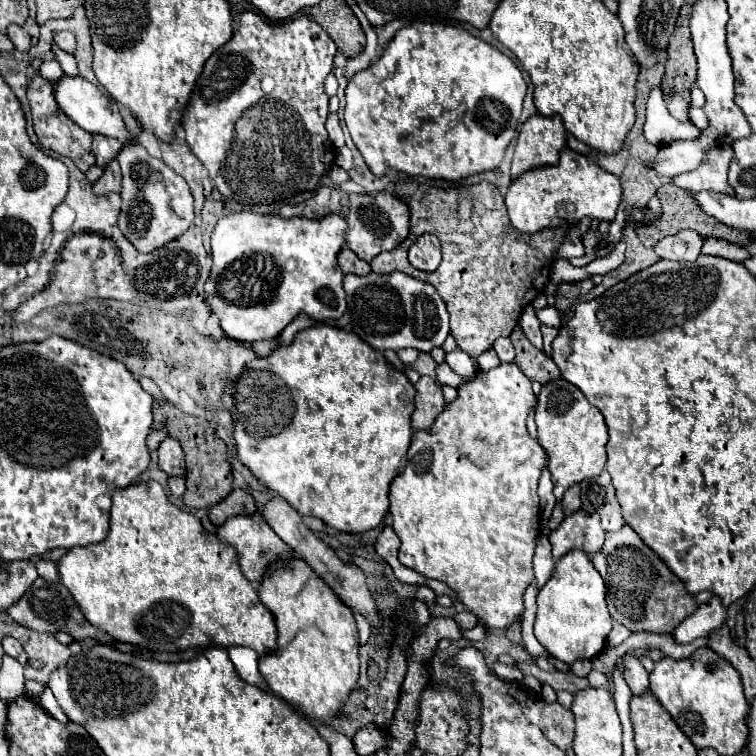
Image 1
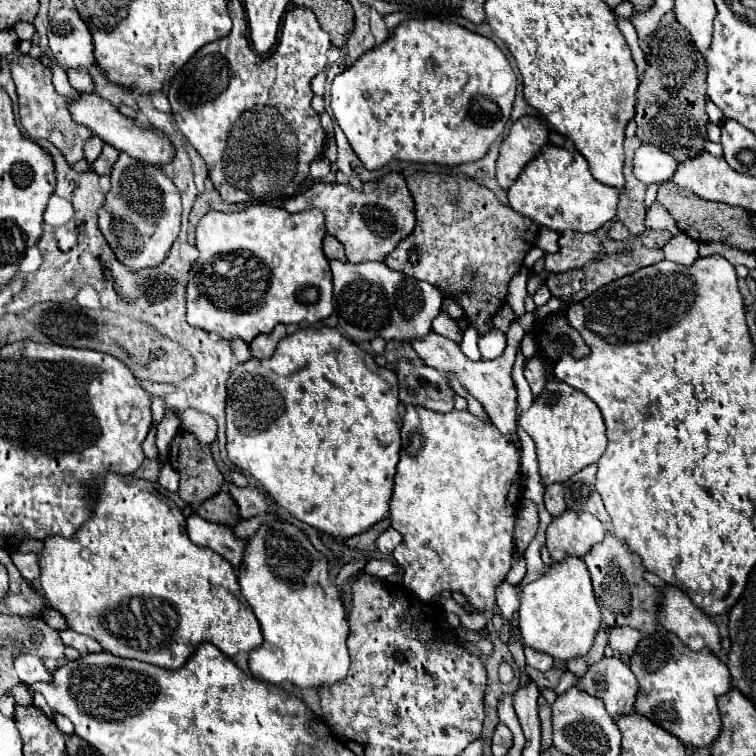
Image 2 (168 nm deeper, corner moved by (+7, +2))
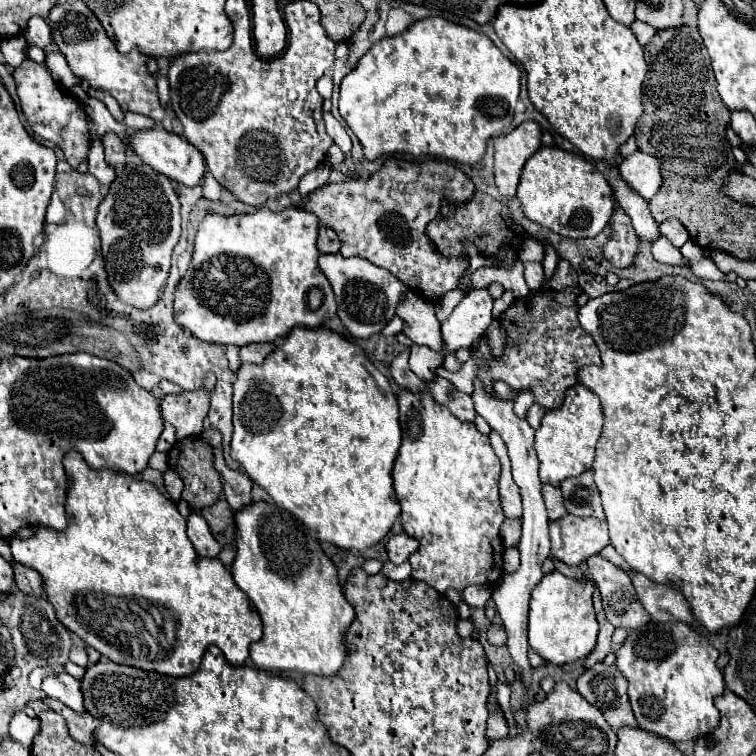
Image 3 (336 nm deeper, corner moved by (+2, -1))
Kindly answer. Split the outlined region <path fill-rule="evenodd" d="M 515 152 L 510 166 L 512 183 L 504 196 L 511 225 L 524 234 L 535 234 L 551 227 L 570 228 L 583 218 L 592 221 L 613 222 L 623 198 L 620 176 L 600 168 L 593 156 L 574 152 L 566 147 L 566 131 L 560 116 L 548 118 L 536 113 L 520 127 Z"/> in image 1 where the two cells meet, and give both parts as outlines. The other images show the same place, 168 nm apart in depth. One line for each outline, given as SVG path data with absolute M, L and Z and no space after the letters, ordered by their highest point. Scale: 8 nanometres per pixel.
M534 114L521 125L516 143L510 166L512 181L528 170L559 163L559 154L566 147L566 131L561 117Z
M562 148L559 163L540 166L521 174L508 186L504 196L511 225L524 234L535 234L551 227L570 228L583 218L613 222L623 198L620 176L600 168L593 156Z

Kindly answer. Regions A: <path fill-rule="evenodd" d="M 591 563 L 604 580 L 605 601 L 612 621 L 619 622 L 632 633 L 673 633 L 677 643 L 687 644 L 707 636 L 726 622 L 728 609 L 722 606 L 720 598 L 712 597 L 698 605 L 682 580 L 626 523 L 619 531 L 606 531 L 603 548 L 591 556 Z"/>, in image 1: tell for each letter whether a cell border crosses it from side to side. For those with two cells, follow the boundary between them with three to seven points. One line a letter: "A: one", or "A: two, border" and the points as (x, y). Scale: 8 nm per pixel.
A: two, border (698, 605), (685, 618), (671, 632)

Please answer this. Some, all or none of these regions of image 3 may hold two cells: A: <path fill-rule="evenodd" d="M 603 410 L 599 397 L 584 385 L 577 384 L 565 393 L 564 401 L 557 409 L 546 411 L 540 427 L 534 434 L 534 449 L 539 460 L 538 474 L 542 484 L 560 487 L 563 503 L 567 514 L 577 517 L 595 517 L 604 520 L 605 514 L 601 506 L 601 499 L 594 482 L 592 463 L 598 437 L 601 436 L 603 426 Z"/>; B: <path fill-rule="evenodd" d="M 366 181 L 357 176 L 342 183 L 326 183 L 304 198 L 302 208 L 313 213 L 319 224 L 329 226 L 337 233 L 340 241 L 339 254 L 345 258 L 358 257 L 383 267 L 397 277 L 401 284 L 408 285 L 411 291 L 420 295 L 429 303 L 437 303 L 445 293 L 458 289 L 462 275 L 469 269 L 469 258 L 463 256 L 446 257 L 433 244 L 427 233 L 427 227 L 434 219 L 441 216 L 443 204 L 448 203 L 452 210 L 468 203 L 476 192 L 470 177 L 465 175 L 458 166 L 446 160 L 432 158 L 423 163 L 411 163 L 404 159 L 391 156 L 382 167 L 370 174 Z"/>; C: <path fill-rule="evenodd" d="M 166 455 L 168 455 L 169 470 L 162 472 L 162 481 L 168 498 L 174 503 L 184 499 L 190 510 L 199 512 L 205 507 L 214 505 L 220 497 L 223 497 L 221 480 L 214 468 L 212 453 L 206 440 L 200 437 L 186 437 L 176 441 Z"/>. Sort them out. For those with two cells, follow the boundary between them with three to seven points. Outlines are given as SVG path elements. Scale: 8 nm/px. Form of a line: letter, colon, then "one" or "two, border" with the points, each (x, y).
A: two, border (591, 470), (588, 469), (576, 476), (567, 478), (560, 486)
B: one
C: two, border (169, 468), (172, 468), (180, 476), (182, 481), (180, 496), (182, 498)

